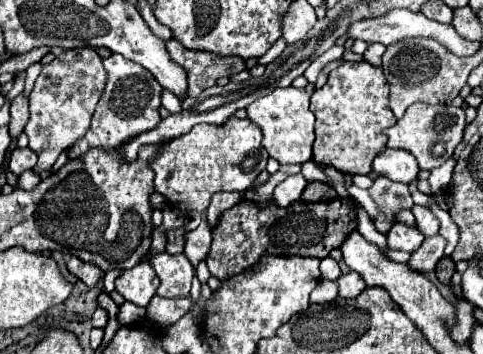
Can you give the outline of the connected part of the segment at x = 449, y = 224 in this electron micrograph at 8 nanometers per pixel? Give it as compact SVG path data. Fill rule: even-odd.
M431 197L431 203L429 203L429 209L431 209L431 213L433 213L433 215L439 219L439 223L441 223L439 235L441 235L443 239L447 239L445 255L451 255L451 253L453 253L453 249L457 247L457 239L459 239L459 231L457 231L457 225L451 221L449 213L437 205L437 201L435 201L433 197Z

